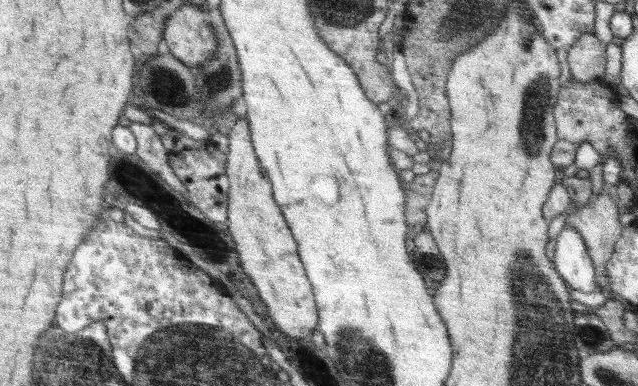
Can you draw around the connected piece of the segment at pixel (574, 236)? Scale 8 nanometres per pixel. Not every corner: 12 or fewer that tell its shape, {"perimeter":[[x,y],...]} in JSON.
{"perimeter":[[565,225],[556,268],[571,289],[595,292],[596,268],[584,238]]}

